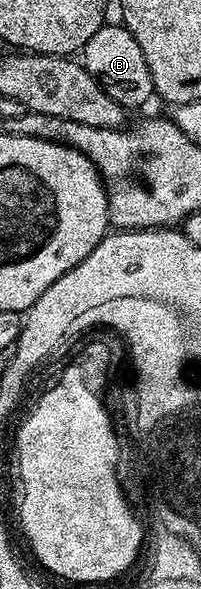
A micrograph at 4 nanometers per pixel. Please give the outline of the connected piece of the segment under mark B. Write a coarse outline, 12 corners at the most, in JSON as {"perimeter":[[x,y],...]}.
{"perimeter":[[123,24],[100,26],[82,64],[119,106],[153,97],[150,68]]}

